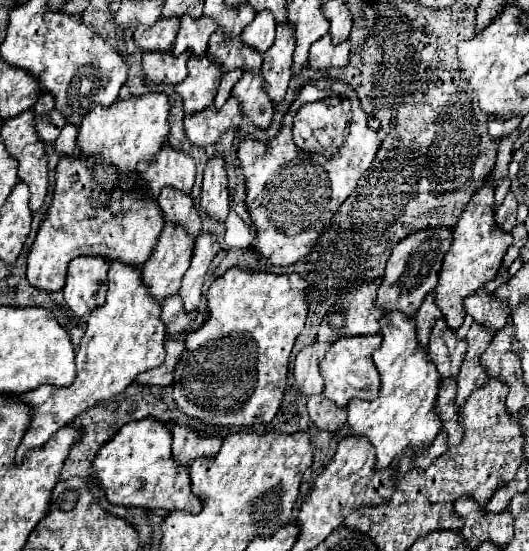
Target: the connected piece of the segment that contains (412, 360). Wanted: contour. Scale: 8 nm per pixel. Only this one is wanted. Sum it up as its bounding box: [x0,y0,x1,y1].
[348,313,440,469]

